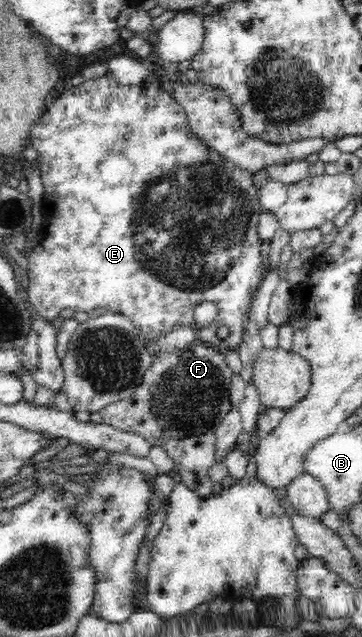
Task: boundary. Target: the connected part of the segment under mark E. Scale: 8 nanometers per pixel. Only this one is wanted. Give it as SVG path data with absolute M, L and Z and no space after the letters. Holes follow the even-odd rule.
M106 73L101 77L85 80L77 86L67 87L63 94L48 101L42 116L32 129L30 146L37 151L34 157L41 163L40 174L45 186L44 199L41 202L43 224L37 234L37 246L29 256L31 286L28 299L31 302L29 306L37 308L37 314L52 321L65 308L87 313L94 308L106 308L107 312L122 314L131 320L138 328L140 339L147 343L169 332L175 325L191 327L193 310L201 302L209 301L217 304L218 314L209 326L195 329L195 336L206 345L217 347L224 352L237 350L244 336L243 319L247 317L255 291L269 270L269 264L261 258L262 241L258 235L258 220L262 213L259 191L253 184L253 173L237 168L225 158L219 158L217 152L208 149L195 134L191 133L186 113L179 105L179 101L175 100L164 78L155 83L123 86L113 75ZM220 326L227 326L230 330L230 335L226 339L216 335Z

